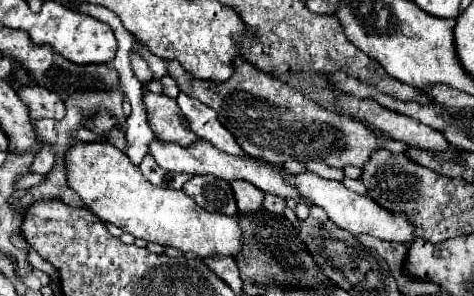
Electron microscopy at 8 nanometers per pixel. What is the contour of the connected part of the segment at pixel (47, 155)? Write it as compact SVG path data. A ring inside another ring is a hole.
M46 146L46 148L44 148L44 152L36 156L34 164L30 166L30 172L41 175L46 174L46 172L50 172L50 168L52 168L52 164L54 164L54 158L56 158L56 156L54 156L52 148L50 148L50 146Z

